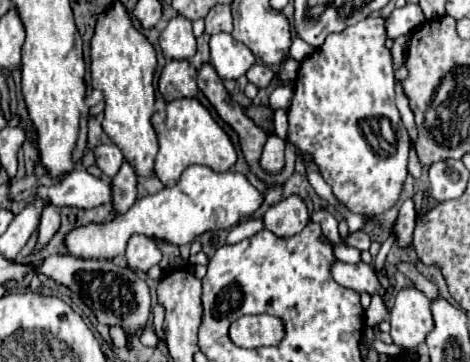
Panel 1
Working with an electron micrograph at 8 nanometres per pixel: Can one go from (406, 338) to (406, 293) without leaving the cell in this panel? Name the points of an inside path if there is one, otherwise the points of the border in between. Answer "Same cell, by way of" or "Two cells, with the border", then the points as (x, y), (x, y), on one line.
Same cell, by way of (407, 316)

